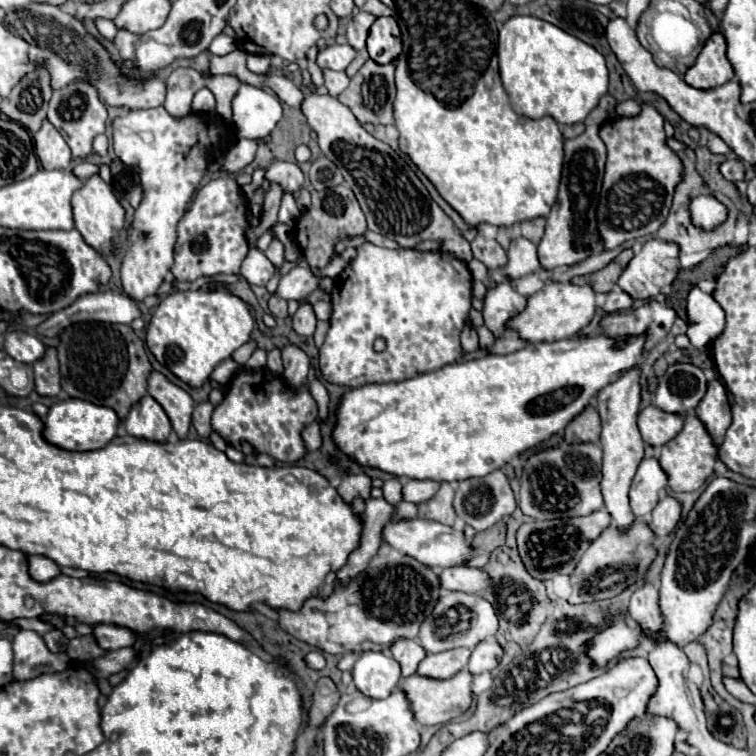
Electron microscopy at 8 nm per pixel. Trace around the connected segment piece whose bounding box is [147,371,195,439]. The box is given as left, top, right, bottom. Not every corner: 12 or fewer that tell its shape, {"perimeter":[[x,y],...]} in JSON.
{"perimeter":[[151,371],[147,393],[185,439],[193,405],[185,389]]}

